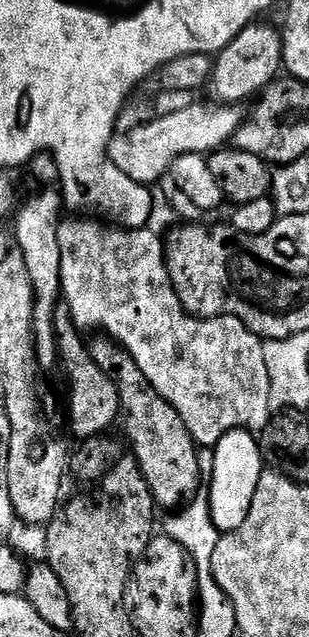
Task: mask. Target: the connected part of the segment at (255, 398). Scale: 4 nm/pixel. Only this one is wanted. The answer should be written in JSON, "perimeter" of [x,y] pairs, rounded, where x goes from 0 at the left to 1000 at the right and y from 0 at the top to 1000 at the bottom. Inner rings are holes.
{"perimeter":[[[282,339],[223,342],[191,352],[197,468],[230,485],[223,498],[259,520],[330,521],[408,546],[417,559],[443,565],[443,578],[469,584],[482,603],[573,641],[573,653],[599,659],[647,702],[696,702],[744,675],[848,678],[883,648],[854,532],[806,521],[764,499],[621,499],[592,485],[553,444],[531,375],[511,374],[489,358],[401,361]]]}

